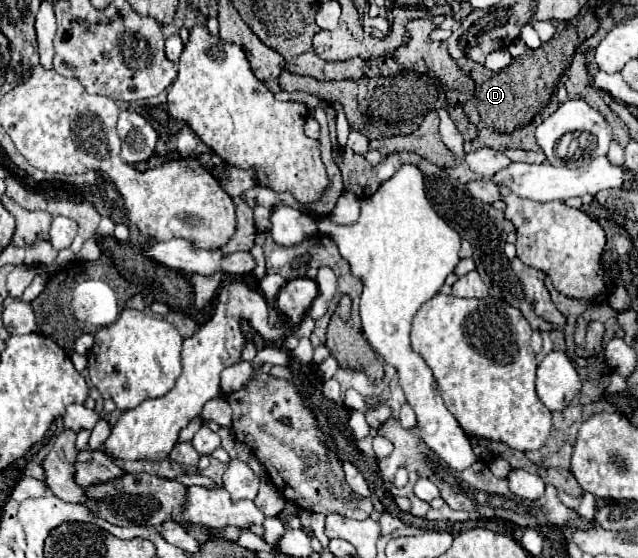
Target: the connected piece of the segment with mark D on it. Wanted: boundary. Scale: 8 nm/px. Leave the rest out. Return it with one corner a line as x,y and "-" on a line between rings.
577,18
571,22
561,22
557,26
555,36
549,42
543,42
541,48
531,50
527,48
525,54
515,56
511,64
499,72
489,72
481,64
473,62
471,58
463,56
457,60
457,64
469,72
469,76
475,80
475,98
463,104
465,116
477,126
479,136
467,146
467,152
479,150
479,148
493,148
493,150
505,150
505,148
521,148
521,150
537,150
535,136
513,136
517,128
529,124
549,102
551,94
555,92
561,74
571,64
571,54
581,42
581,24

